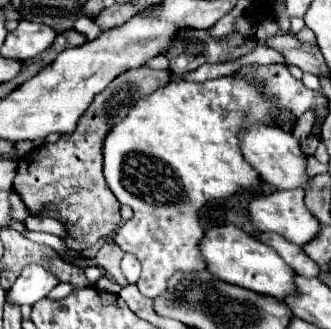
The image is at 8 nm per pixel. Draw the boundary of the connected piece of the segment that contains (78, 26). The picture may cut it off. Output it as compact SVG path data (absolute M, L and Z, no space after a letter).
M78 17L78 23L74 23L74 29L78 31L78 33L84 33L88 39L92 39L92 37L96 37L98 33L100 33L100 29L94 25L94 21L92 19L88 19L88 17Z

